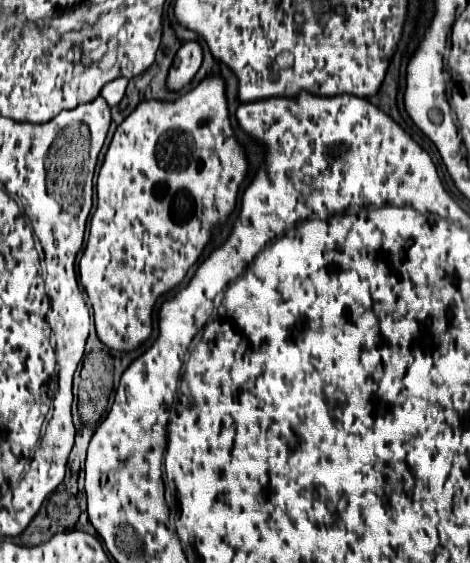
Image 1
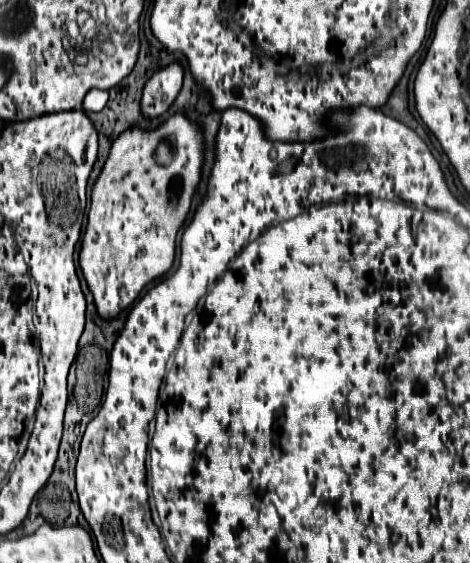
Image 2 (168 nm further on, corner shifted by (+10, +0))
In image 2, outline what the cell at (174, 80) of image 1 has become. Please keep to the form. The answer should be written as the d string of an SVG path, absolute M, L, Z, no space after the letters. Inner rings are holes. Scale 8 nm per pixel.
M174 61L148 79L142 95L142 111L146 117L158 117L172 105L182 87L182 77L184 67Z

